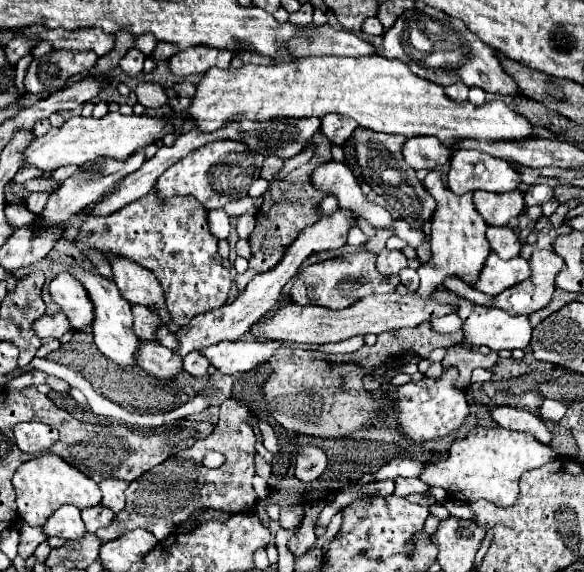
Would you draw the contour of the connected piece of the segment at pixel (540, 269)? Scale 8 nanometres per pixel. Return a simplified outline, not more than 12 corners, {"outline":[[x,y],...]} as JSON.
{"outline":[[536,249],[526,283],[494,297],[510,315],[532,315],[550,303],[564,259]]}

